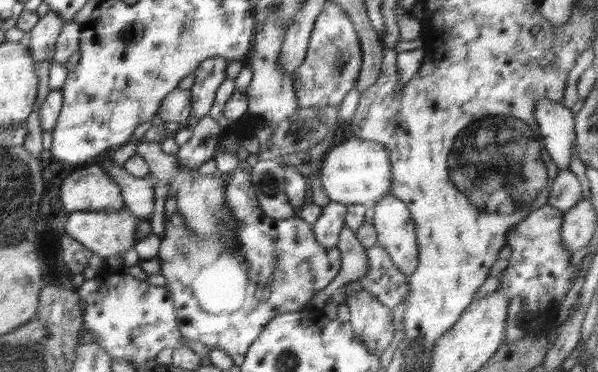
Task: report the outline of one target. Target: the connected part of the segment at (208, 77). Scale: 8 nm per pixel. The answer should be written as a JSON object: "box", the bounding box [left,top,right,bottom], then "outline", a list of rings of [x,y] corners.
{"box":[189,57,229,119],"outline":[[[212,57],[203,60],[194,70],[193,85],[189,88],[192,91],[192,108],[190,116],[200,119],[209,114],[216,90],[226,80],[226,66],[229,60],[224,57]]]}

